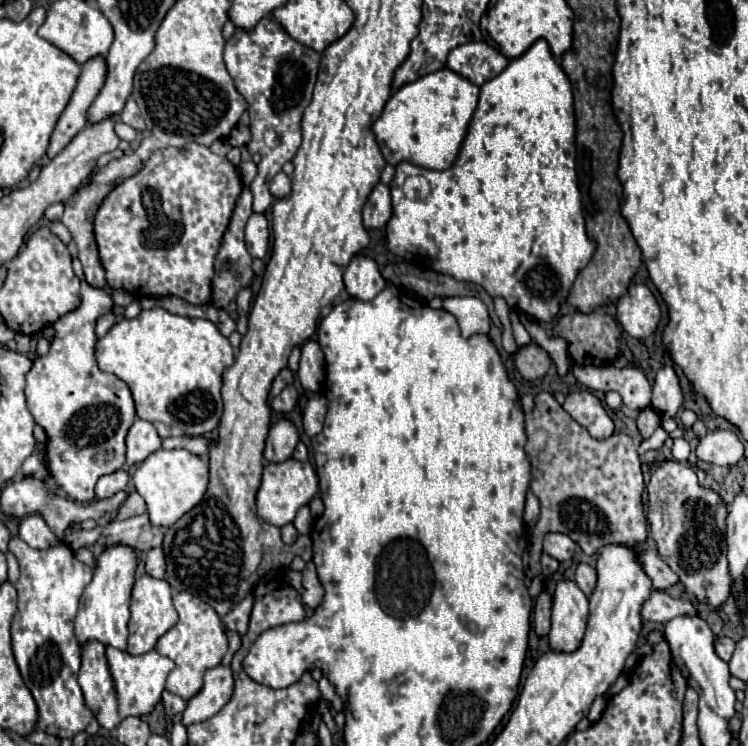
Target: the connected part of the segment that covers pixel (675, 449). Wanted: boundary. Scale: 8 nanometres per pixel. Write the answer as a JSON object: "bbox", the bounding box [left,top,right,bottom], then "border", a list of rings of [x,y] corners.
{"bbox":[671,438,690,460],"border":[[[684,438],[675,439],[671,448],[672,456],[675,460],[688,460],[690,455],[690,445]]]}

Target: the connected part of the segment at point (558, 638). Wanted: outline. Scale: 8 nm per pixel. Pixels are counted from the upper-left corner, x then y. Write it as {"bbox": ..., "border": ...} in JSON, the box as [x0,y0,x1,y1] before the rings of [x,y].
{"bbox":[549,581,589,651],"border":[[[575,581],[557,583],[553,595],[553,615],[549,645],[555,651],[575,651],[583,639],[589,615],[589,603],[585,593]]]}

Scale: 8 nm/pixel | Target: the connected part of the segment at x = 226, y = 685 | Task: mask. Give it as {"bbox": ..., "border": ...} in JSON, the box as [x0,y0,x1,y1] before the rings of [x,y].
{"bbox":[183,665,235,725],"border":[[[217,665],[217,667],[209,669],[203,677],[203,689],[187,701],[187,709],[183,711],[183,725],[193,725],[193,723],[205,721],[211,715],[215,715],[219,709],[223,709],[229,703],[229,699],[233,695],[233,689],[235,689],[235,679],[233,679],[231,665]]]}

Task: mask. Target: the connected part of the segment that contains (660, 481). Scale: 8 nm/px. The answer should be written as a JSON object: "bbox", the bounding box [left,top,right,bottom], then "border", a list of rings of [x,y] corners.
{"bbox":[641,451,731,611],"border":[[[647,451],[641,461],[653,467],[651,481],[647,485],[649,511],[647,519],[651,523],[651,533],[657,543],[661,559],[679,575],[687,593],[695,595],[709,611],[717,611],[727,601],[731,579],[727,571],[727,543],[725,543],[725,501],[711,489],[697,483],[697,475],[691,467],[665,461],[657,451]]]}

